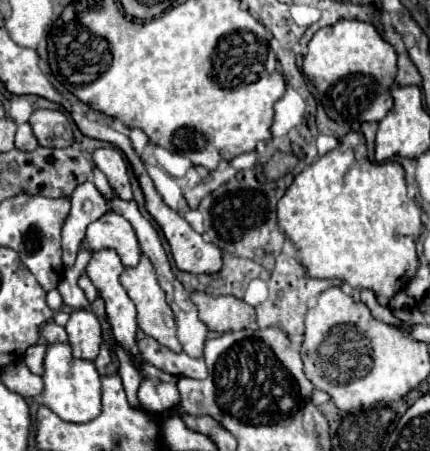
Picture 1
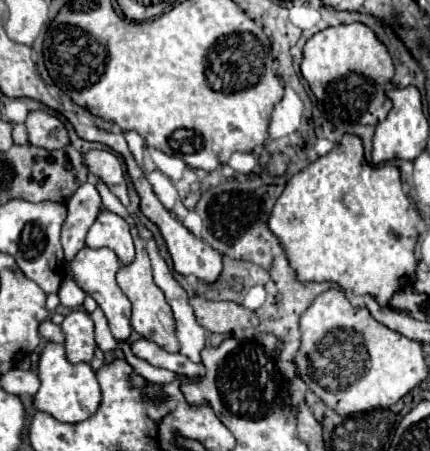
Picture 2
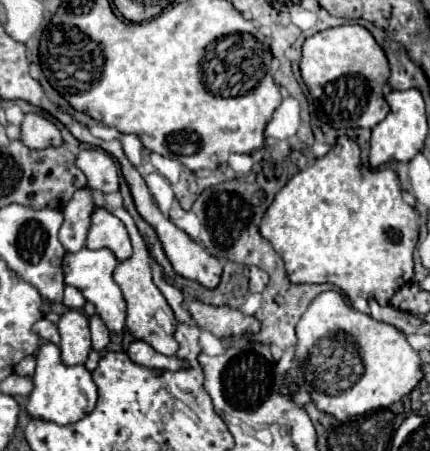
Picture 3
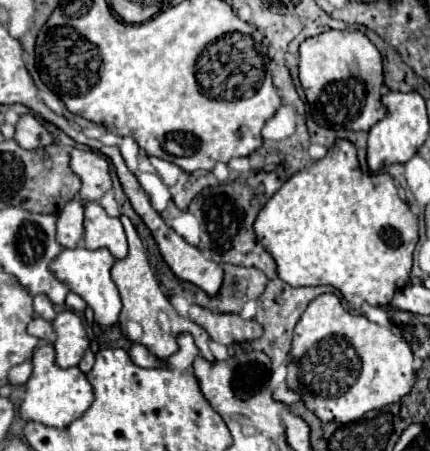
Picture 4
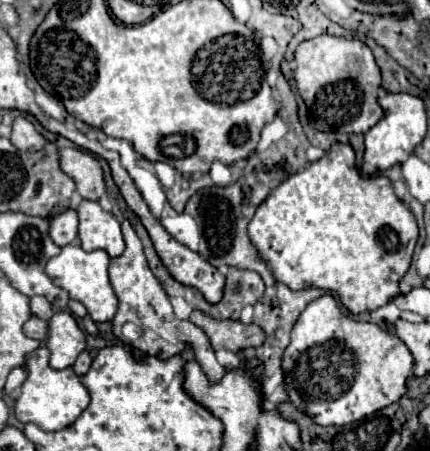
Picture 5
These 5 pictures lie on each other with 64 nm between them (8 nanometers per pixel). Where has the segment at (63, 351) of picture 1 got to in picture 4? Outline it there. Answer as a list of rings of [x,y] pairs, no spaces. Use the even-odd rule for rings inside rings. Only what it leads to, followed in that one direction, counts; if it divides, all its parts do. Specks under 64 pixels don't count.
[[[44,344],[36,348],[32,356],[32,364],[34,364],[34,372],[26,382],[26,396],[20,404],[20,416],[24,420],[34,420],[54,428],[66,428],[92,406],[94,392],[92,392],[92,384],[88,384],[86,374],[80,372],[80,368],[76,366],[60,368],[56,364],[56,350],[52,348],[52,344]]]

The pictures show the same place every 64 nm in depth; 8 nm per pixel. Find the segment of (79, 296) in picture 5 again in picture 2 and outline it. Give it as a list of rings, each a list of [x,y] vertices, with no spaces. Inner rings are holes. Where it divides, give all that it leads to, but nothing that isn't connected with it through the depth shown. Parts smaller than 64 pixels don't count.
[[[82,248],[76,258],[68,264],[68,272],[70,276],[76,278],[78,286],[84,290],[84,292],[90,292],[94,296],[94,300],[98,302],[98,306],[104,310],[106,318],[108,318],[108,324],[110,324],[110,330],[112,330],[112,336],[116,340],[128,340],[130,334],[132,334],[132,324],[130,324],[130,316],[132,316],[132,304],[128,300],[128,296],[120,290],[118,282],[116,282],[116,272],[120,270],[120,260],[116,256],[116,252],[112,252],[110,248],[98,248],[98,250],[92,250],[92,248]]]

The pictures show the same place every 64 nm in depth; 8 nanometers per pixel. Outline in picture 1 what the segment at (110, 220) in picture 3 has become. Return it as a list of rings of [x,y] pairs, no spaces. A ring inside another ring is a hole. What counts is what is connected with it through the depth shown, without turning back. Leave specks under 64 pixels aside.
[[[106,212],[102,218],[92,222],[86,232],[86,244],[92,250],[114,248],[124,266],[136,266],[140,262],[140,244],[136,240],[136,232],[132,232],[132,224],[124,220],[124,216],[116,212]]]

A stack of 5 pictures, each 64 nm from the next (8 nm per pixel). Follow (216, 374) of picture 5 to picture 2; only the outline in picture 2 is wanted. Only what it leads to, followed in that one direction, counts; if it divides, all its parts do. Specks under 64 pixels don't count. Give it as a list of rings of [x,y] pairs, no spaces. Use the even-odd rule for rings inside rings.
[[[96,180],[96,188],[98,188],[100,196],[102,196],[102,204],[104,204],[110,212],[122,216],[122,218],[130,224],[130,228],[132,228],[132,236],[134,236],[134,244],[136,244],[136,258],[134,258],[132,264],[122,266],[122,268],[118,270],[118,274],[116,274],[118,286],[122,288],[122,292],[124,292],[124,294],[130,298],[130,302],[132,302],[132,328],[134,328],[138,334],[142,334],[144,338],[156,342],[160,348],[164,348],[164,350],[168,350],[168,352],[178,352],[178,350],[180,350],[180,342],[178,342],[178,338],[176,338],[176,334],[174,334],[172,310],[170,310],[170,306],[168,306],[162,290],[154,284],[152,266],[148,264],[148,254],[144,252],[144,244],[140,244],[140,238],[138,238],[138,232],[136,232],[136,220],[132,220],[132,216],[128,214],[128,210],[122,206],[122,202],[120,202],[116,196],[112,196],[112,192],[108,192],[108,188],[104,188],[104,184],[100,184],[100,180]],[[162,316],[166,316],[166,318],[170,318],[170,320],[164,324]]]

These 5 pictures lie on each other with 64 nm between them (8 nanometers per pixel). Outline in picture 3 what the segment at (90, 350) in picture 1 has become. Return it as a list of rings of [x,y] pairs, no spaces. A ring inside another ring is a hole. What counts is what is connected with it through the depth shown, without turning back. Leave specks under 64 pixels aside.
[[[68,310],[60,322],[60,348],[62,348],[62,362],[68,366],[74,364],[84,364],[92,350],[90,342],[90,328],[88,328],[88,318],[80,310]]]

